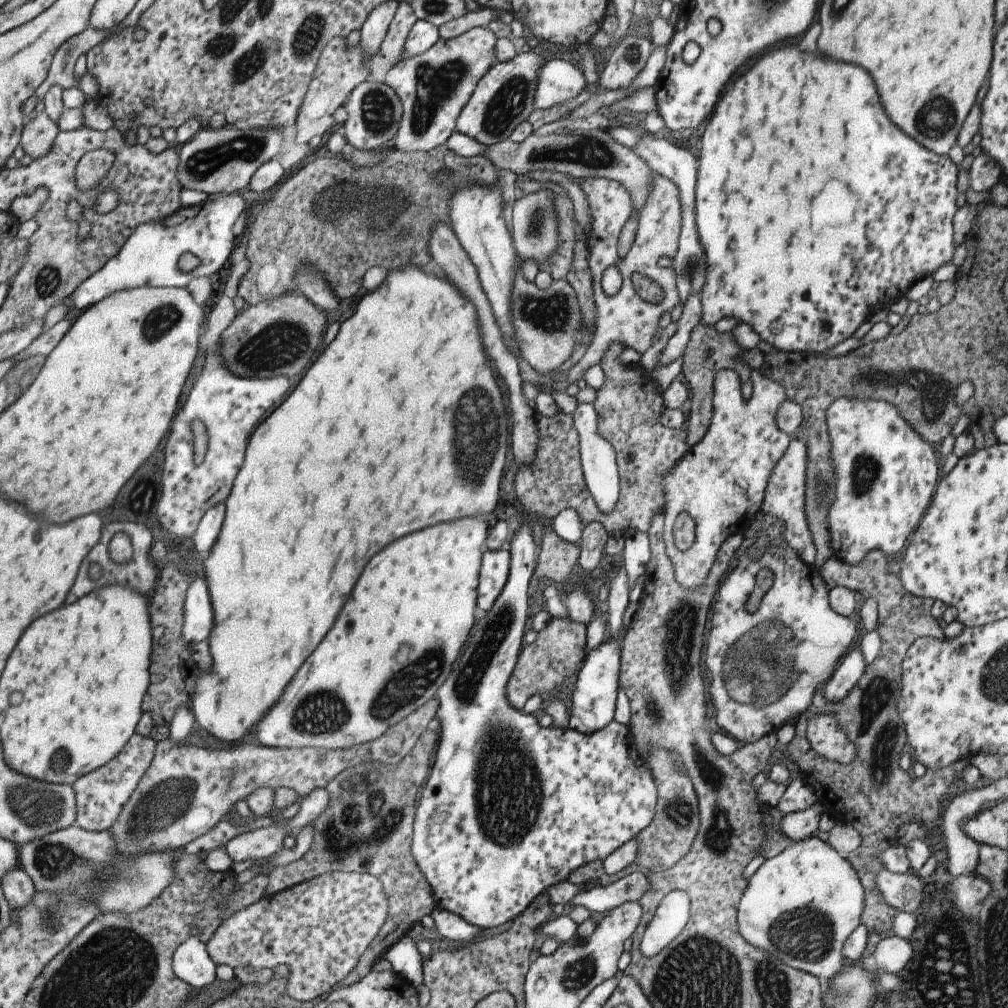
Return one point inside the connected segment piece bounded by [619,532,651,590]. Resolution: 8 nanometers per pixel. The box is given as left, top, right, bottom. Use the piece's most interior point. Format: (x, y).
(636, 552)

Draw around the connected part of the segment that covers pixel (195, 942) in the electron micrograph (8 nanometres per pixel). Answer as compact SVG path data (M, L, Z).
M188 938L174 951L172 957L174 974L198 989L216 980L216 965L207 951L205 939Z

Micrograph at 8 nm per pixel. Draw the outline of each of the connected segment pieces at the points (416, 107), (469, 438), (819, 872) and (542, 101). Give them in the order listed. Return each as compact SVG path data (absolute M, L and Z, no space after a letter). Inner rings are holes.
M474 27L464 34L451 39L440 37L438 42L418 56L404 58L388 71L385 83L394 89L403 104L403 115L398 132L391 144L396 151L414 152L429 151L441 144L455 131L457 118L462 108L466 106L480 79L497 63L496 41L497 36L488 27Z
M415 262L412 266L404 265L402 270L389 272L378 290L361 295L354 314L341 322L338 336L332 340L332 344L326 346L326 350L308 368L308 372L290 396L264 422L255 427L249 438L244 464L238 471L225 502L226 512L220 536L210 548L208 558L204 560L205 580L214 612L214 624L208 636L212 668L210 672L201 673L193 682L194 694L190 708L196 722L209 734L214 734L216 739L242 738L262 718L270 704L278 700L298 666L302 666L306 656L310 656L334 624L360 572L376 552L380 552L384 546L398 540L400 536L406 536L406 532L412 534L426 526L466 516L487 515L498 504L498 491L504 474L506 453L509 451L510 420L506 420L502 390L484 352L478 316L474 304L464 298L464 294L460 294L454 284L450 284L445 278L427 275L421 267ZM472 458L490 458L490 462L488 466L484 466L484 462L478 462L482 466L474 466L476 462Z
M819 834L794 841L777 856L766 859L747 881L738 906L740 934L752 946L776 956L786 965L818 978L834 978L849 960L842 956L842 946L861 923L864 912L864 887L850 861Z
M554 59L538 70L538 86L534 96L536 109L562 106L580 95L586 87L582 68L574 62Z

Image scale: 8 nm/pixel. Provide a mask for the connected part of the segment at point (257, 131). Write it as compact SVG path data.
M228 124L219 129L200 129L196 136L177 146L178 168L176 178L181 190L195 190L209 194L234 194L248 186L253 174L280 150L286 132L266 128L234 128Z

